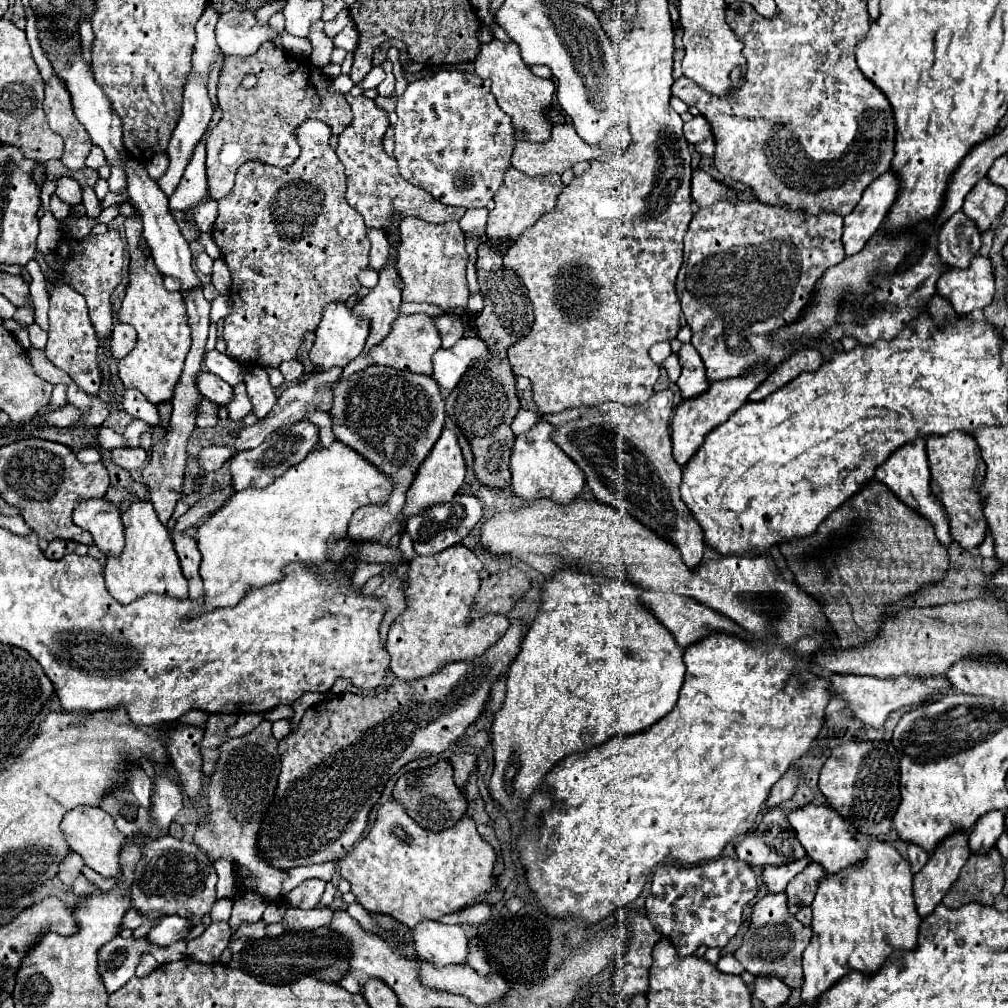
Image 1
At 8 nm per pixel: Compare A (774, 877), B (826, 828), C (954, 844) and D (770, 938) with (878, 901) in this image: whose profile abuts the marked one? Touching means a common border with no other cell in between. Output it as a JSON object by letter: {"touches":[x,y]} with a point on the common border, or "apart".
{"A":"apart","B":{"touches":[850,865]},"C":{"touches":[914,897]},"D":{"touches":[802,955]}}

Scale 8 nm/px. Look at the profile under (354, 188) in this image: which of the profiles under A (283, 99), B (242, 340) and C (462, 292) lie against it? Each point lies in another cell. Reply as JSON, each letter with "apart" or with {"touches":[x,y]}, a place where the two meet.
{"A":{"touches":[351,111]},"B":{"touches":[345,190]},"C":{"touches":[428,220]}}

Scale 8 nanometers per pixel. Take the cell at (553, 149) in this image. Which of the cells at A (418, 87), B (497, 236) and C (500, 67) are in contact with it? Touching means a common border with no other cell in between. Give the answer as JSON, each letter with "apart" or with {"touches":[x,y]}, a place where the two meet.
{"A":{"touches":[512,149]},"B":{"touches":[535,174]},"C":{"touches":[532,139]}}

